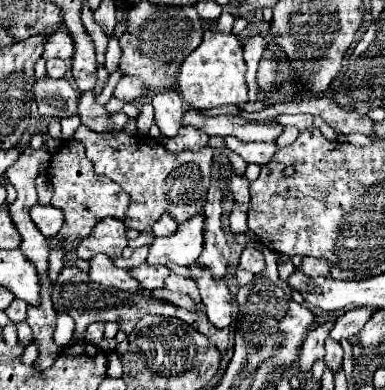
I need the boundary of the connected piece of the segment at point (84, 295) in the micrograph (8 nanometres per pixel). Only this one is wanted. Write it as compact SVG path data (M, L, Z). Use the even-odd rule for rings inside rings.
M62 268L54 288L52 288L52 302L54 302L54 308L56 312L66 312L68 316L74 318L76 322L76 328L78 330L84 330L88 324L92 322L118 322L120 330L130 334L136 326L136 322L146 316L146 314L162 314L162 316L174 316L174 318L180 318L184 320L186 324L190 324L192 328L196 328L200 334L204 334L220 352L220 356L226 354L226 348L228 348L228 328L224 330L218 330L214 328L208 318L200 312L188 312L188 310L180 310L172 304L164 304L156 298L150 296L150 290L138 290L136 294L126 294L126 292L116 292L114 288L102 288L100 284L94 284L88 274L84 274L80 268Z

